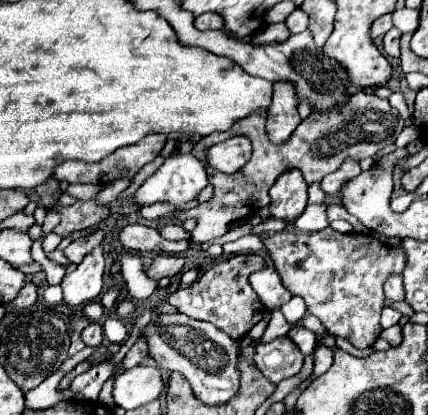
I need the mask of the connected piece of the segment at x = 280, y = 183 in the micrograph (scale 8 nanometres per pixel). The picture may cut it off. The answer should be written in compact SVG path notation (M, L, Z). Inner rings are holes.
M298 169L280 175L280 179L276 179L276 183L270 189L270 197L280 197L280 205L274 205L274 201L270 203L272 217L288 219L292 223L306 207L306 189L308 185L304 183L304 177Z

